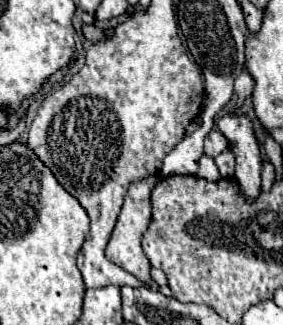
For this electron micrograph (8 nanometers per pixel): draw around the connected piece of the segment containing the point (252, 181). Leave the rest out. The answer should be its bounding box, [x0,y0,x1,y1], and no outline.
[217,116,261,202]

